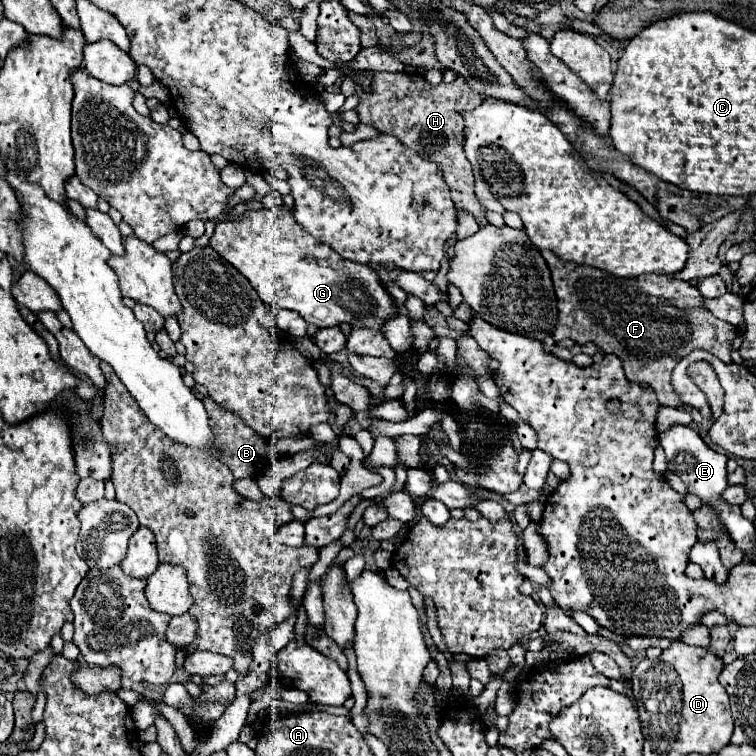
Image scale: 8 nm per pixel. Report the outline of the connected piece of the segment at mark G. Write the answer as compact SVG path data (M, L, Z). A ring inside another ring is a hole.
M260 209L246 211L236 221L222 221L216 225L216 231L210 239L210 247L220 253L228 263L232 263L258 291L262 301L296 311L304 317L306 323L316 327L340 327L342 323L350 327L370 327L382 331L386 321L398 315L398 305L394 297L382 285L378 271L370 265L346 261L334 253L328 245L322 245L318 239L310 237L292 217L292 213L278 213L278 209Z

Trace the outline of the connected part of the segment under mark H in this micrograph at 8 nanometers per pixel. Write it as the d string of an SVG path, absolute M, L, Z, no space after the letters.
M372 73L372 91L364 91L356 77L346 75L340 91L346 97L356 95L360 99L354 109L360 123L398 137L406 147L416 149L420 157L434 161L442 171L456 209L472 213L480 229L488 225L486 207L474 195L474 175L464 155L464 121L460 115L460 109L476 109L482 103L480 93L474 93L462 77L456 77L452 83L430 85L420 73Z

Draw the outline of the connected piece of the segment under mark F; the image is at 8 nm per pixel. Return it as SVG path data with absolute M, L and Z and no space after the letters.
M542 249L540 253L552 271L554 291L558 297L560 323L554 331L556 341L564 341L570 337L576 339L576 329L578 329L578 339L576 339L578 343L594 341L602 351L618 355L624 363L626 377L636 377L638 383L658 383L658 377L670 377L678 359L694 349L710 349L710 353L722 357L724 363L732 361L730 349L732 349L732 339L736 337L736 327L726 321L720 321L704 307L704 297L696 285L690 285L688 281L676 279L672 275L654 275L654 273L624 279L612 273L604 273L602 269L558 261L558 257L554 257L554 253L550 253L548 249Z

